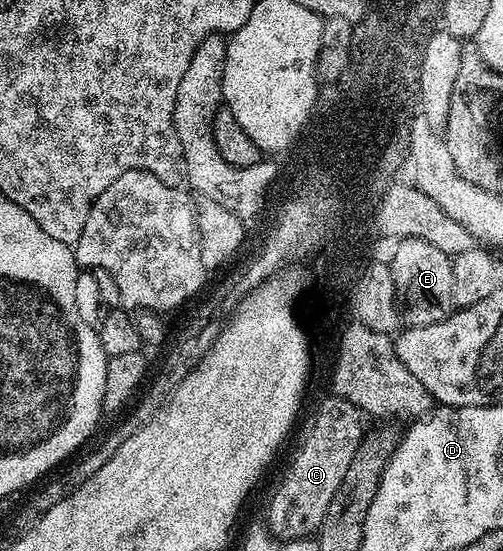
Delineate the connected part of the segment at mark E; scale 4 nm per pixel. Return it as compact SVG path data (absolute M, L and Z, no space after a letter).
M402 237L396 242L393 258L387 264L391 271L391 283L395 285L395 295L402 322L406 326L430 325L449 316L455 306L451 299L450 254L439 251L431 243L414 237Z

